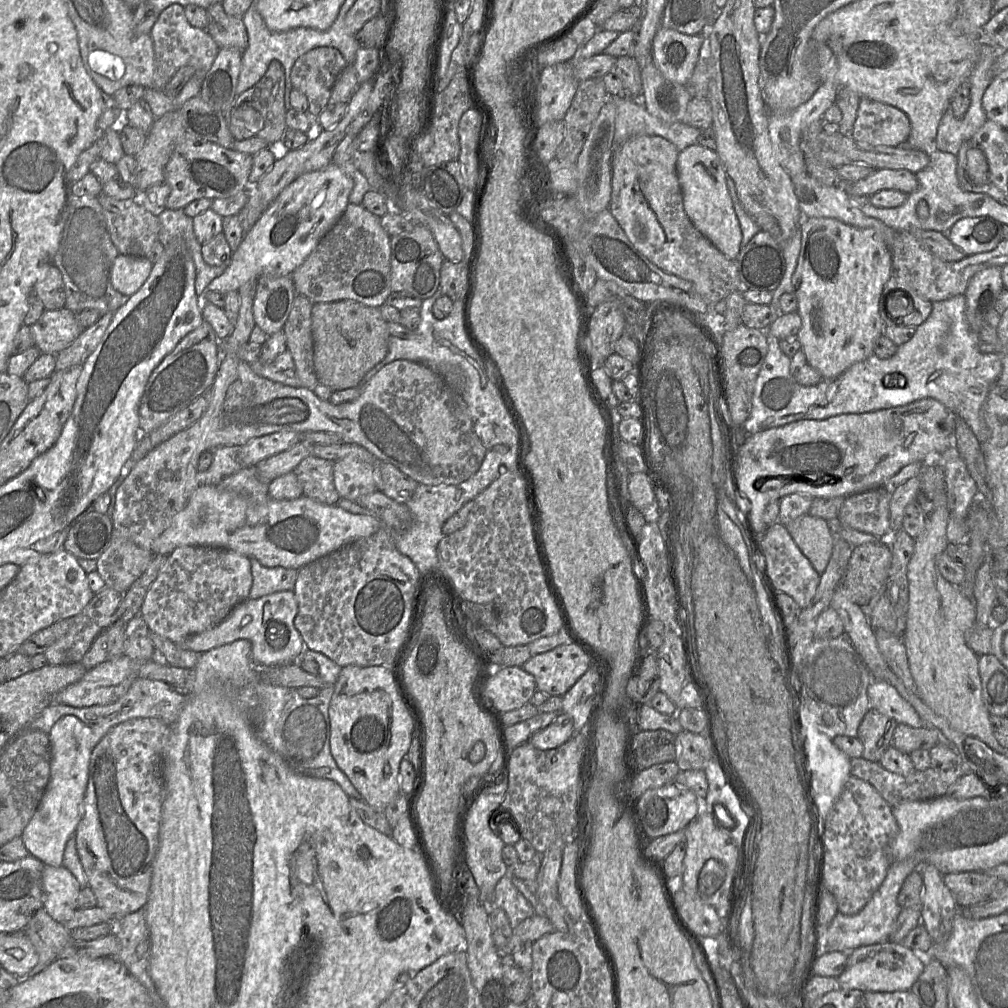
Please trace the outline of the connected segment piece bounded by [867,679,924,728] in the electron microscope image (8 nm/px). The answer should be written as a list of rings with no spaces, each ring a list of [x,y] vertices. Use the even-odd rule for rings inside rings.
[[[873,679],[867,693],[870,707],[894,719],[898,724],[902,723],[914,728],[924,727],[913,706],[886,681]]]

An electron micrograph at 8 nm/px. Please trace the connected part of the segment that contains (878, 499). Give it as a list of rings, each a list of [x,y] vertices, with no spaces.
[[[886,486],[845,498],[838,520],[841,525],[876,537],[891,536],[890,492]]]

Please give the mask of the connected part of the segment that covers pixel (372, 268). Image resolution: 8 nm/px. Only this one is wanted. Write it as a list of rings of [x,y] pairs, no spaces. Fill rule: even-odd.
[[[348,203],[337,222],[292,273],[297,293],[314,304],[352,300],[365,306],[381,306],[392,292],[390,237],[381,226],[380,217],[361,204]]]

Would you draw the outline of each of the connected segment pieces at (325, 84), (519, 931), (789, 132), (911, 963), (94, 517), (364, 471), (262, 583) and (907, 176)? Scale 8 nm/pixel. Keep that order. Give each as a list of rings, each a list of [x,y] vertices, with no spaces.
[[[333,47],[311,49],[295,61],[290,78],[293,88],[306,95],[309,104],[308,113],[319,117],[320,113],[329,103],[335,81],[346,66],[347,63],[342,54]]]
[[[534,914],[522,921],[513,929],[513,934],[504,947],[498,947],[501,955],[513,954],[526,942],[536,942],[545,935],[555,932],[556,929],[546,916]]]
[[[822,82],[819,88],[815,91],[813,96],[804,104],[800,105],[796,109],[786,113],[786,114],[776,114],[771,113],[768,110],[769,115],[769,135],[773,145],[773,149],[777,160],[781,166],[787,171],[792,182],[797,176],[807,176],[807,168],[805,161],[805,154],[801,148],[801,143],[803,140],[815,140],[819,133],[821,133],[821,125],[824,121],[824,115],[827,109],[835,103],[836,95],[838,91],[838,86],[832,82]]]
[[[881,942],[859,947],[848,953],[847,965],[837,977],[841,989],[858,989],[862,992],[894,992],[911,990],[922,974],[928,956],[918,954],[900,942]]]
[[[90,508],[71,525],[64,549],[77,559],[97,560],[107,548],[112,531],[110,516]]]
[[[344,458],[334,462],[333,477],[340,499],[356,501],[360,496],[379,491],[373,466],[360,460]]]
[[[250,557],[252,587],[248,599],[258,599],[271,593],[293,591],[298,570],[285,567],[266,567]]]
[[[876,169],[872,174],[855,182],[840,181],[837,186],[848,195],[872,196],[885,189],[910,194],[918,188],[916,174],[906,169]]]

